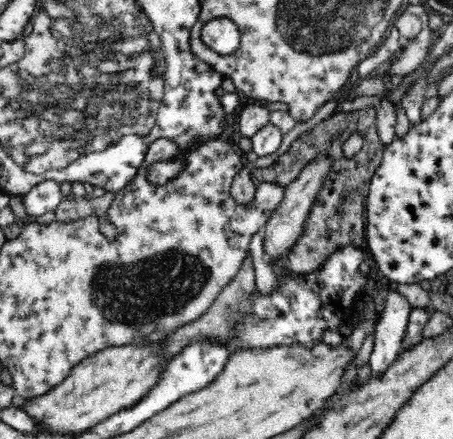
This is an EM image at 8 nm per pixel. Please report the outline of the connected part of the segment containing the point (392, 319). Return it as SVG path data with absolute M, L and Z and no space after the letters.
M390 290L381 320L374 330L376 342L369 359L372 375L381 373L400 354L412 310L406 297Z

